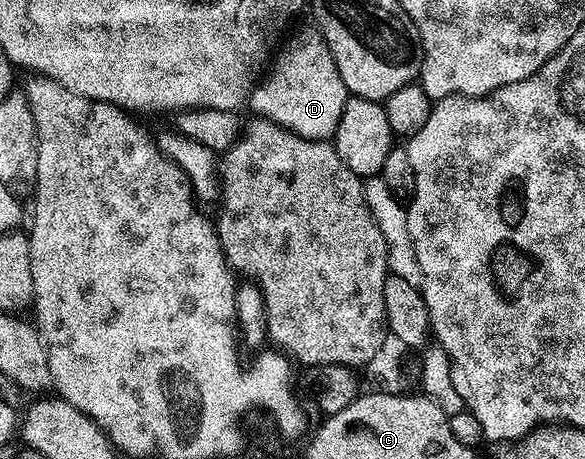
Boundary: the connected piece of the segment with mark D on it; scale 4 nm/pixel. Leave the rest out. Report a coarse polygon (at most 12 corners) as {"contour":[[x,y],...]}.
{"contour":[[314,27],[278,46],[256,118],[334,138],[349,96]]}

